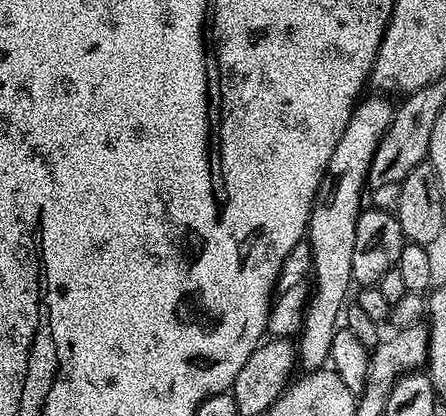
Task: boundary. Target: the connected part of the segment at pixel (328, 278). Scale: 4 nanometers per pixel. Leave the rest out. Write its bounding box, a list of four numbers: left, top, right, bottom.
[298,93,394,372]

